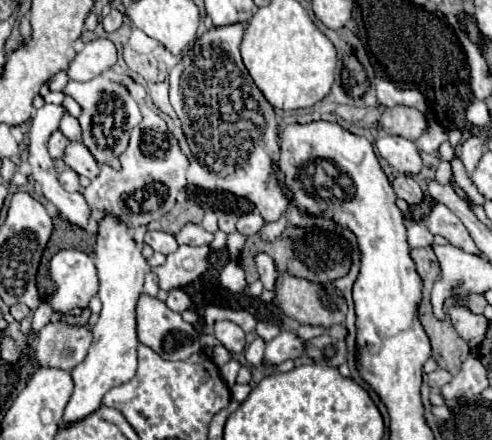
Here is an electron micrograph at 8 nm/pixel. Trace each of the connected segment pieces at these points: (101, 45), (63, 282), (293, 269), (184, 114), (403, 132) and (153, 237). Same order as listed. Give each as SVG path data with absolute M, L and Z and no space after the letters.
M95 39L83 45L83 49L75 55L75 59L67 67L67 75L73 81L89 81L117 61L115 45L109 39Z
M59 251L51 259L51 279L57 285L57 291L53 293L53 299L51 299L51 307L55 311L69 311L73 307L85 309L89 299L97 293L97 287L99 287L95 263L93 263L91 255L87 255L83 251Z
M289 225L275 241L265 241L259 233L251 235L247 239L245 249L241 251L239 257L239 265L245 269L247 273L247 281L253 283L257 279L257 269L253 265L253 257L255 253L265 251L275 259L277 271L279 273L291 273L295 277L303 277L307 281L315 281L315 283L329 283L335 281L339 277L345 277L351 269L351 245L345 237L341 235L333 235L329 231L323 231L319 227L295 227Z
M231 23L231 25L207 29L201 35L201 39L195 41L193 57L189 51L173 67L171 77L169 77L171 81L169 95L171 95L171 105L183 123L183 133L185 133L191 153L205 169L209 169L217 187L233 195L249 199L259 209L263 219L271 223L271 221L277 221L287 209L287 197L277 179L279 129L277 129L277 119L275 119L275 111L271 103L259 91L247 67L243 65L243 59L239 53L243 31L245 31L243 23Z
M395 105L385 109L379 123L385 133L407 137L407 139L417 139L427 129L425 115L419 109L405 105Z
M147 231L145 233L145 243L153 249L153 251L159 251L163 255L169 255L177 249L177 241L173 235L169 233L163 233L163 231Z

